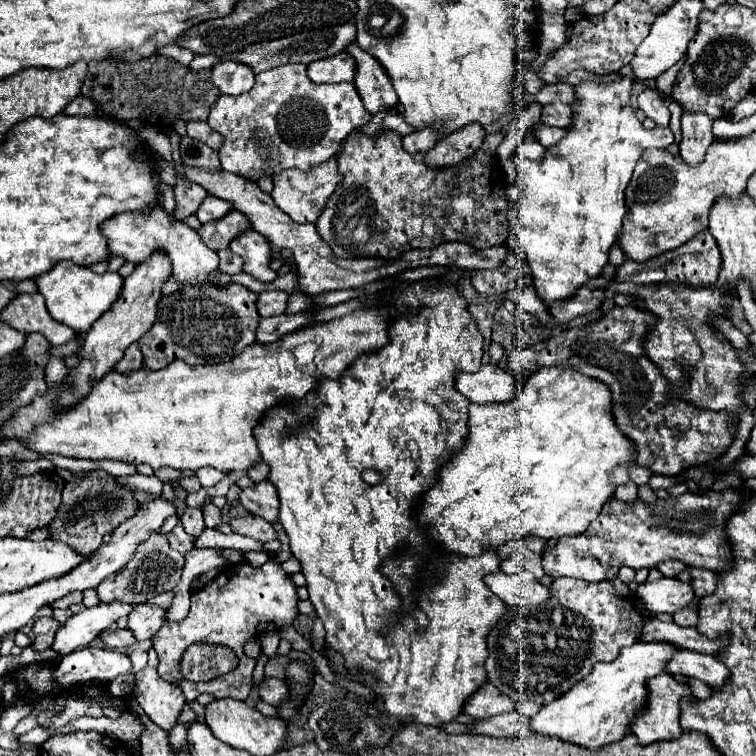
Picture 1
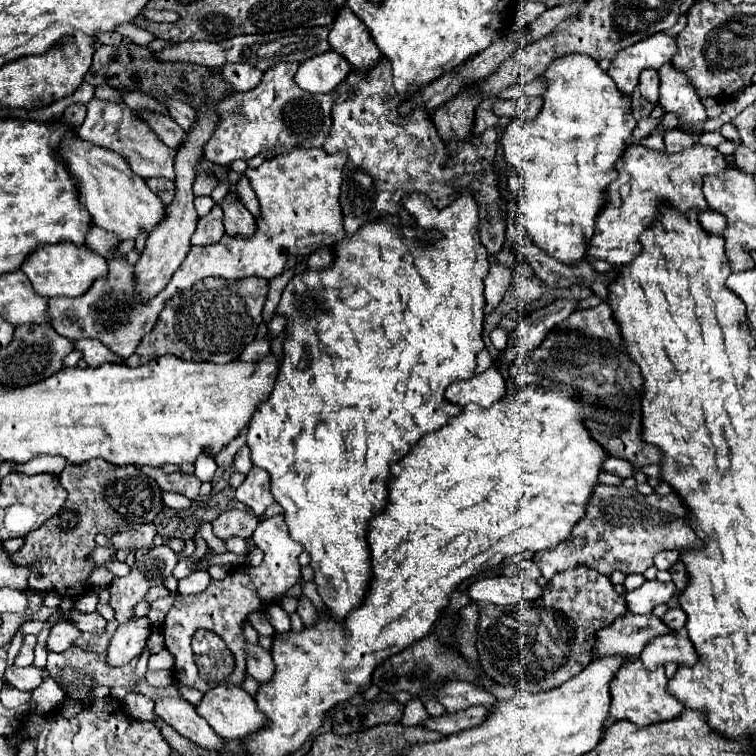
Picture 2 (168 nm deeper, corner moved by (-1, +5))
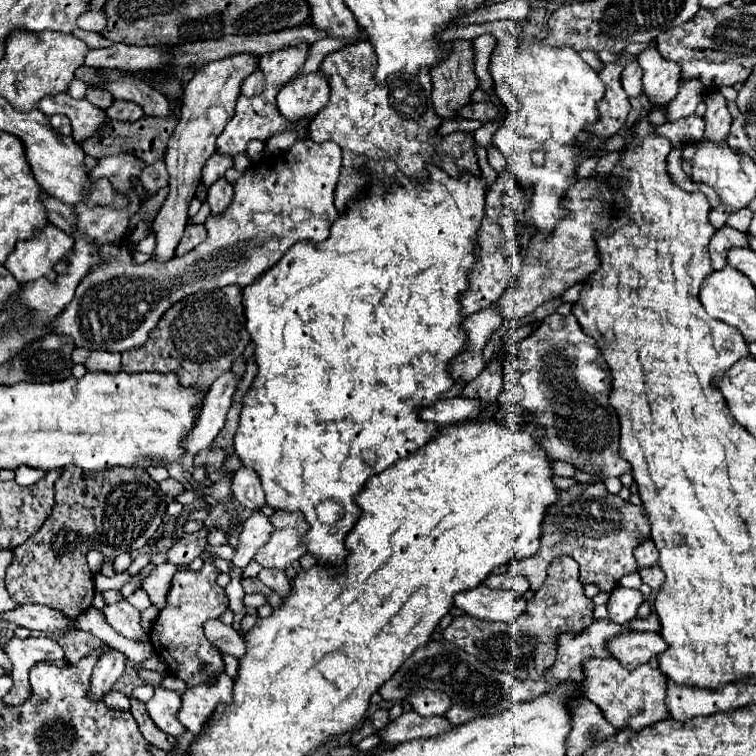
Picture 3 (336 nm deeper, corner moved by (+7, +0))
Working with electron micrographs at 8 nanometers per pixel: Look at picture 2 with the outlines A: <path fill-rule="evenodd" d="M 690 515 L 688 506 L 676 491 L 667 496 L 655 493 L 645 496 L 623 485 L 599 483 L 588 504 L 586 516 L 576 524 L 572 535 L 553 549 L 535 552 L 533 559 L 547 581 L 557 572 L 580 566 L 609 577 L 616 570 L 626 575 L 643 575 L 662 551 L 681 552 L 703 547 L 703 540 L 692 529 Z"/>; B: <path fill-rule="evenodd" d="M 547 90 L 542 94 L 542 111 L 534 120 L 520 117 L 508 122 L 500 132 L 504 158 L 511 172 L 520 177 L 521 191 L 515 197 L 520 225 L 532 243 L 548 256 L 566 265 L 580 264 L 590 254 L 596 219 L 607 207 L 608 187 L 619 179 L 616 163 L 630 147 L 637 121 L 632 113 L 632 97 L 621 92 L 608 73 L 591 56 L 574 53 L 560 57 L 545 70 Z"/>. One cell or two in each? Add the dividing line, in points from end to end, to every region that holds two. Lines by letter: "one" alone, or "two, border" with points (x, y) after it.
A: one
B: one

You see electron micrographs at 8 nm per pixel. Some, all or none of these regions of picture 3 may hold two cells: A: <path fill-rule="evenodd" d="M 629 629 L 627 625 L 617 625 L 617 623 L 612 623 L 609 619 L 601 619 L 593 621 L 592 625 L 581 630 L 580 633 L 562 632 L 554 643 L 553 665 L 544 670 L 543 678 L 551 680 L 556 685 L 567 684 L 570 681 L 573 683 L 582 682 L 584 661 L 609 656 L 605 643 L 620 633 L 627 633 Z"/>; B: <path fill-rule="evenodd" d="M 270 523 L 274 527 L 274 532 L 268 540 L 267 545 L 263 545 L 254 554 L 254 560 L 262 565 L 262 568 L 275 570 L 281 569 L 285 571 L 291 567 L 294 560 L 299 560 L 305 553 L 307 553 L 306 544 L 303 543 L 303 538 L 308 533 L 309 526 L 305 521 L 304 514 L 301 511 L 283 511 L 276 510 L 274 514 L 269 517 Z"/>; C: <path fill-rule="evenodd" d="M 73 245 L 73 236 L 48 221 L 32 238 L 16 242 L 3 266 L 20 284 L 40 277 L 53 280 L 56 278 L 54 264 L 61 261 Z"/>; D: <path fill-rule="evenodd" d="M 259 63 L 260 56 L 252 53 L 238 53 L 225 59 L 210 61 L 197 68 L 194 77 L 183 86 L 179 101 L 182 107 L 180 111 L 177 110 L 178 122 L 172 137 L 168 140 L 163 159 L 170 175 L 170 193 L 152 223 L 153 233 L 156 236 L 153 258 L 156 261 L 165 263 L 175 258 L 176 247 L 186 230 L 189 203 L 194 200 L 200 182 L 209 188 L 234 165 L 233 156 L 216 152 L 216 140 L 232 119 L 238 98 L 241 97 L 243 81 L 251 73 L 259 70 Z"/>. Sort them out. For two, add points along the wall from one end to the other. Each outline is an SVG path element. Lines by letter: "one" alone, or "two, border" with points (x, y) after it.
A: one
B: one
C: one
D: two, border (215, 152), (205, 161), (201, 171), (201, 181)

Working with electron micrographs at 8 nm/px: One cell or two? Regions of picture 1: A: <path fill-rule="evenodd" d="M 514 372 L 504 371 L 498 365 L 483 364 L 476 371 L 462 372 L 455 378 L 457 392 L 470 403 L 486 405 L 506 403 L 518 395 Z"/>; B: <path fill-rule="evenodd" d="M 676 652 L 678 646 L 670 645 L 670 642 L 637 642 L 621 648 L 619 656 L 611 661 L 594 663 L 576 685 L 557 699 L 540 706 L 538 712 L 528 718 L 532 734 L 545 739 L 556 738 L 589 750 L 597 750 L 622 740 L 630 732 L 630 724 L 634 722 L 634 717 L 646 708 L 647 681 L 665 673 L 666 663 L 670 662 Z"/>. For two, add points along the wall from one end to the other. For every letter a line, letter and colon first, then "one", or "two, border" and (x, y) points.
A: one
B: one

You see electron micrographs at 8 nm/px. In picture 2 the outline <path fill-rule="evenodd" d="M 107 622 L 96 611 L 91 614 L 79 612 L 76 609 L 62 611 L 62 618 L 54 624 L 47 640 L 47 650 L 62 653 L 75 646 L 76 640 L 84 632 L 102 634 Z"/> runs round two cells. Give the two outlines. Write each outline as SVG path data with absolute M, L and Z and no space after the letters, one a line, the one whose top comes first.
M71 609L69 611L62 611L62 618L75 621L75 624L79 625L82 633L102 634L107 626L106 620L97 611L91 612L91 614L84 614L76 609Z
M61 618L50 630L47 650L62 653L68 648L75 646L75 642L81 634L83 633L80 631L79 625L75 624L75 621Z

